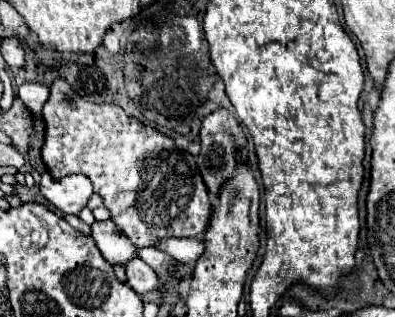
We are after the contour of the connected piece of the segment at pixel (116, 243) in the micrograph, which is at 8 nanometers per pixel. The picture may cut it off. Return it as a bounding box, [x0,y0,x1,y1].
[91,220,137,266]

